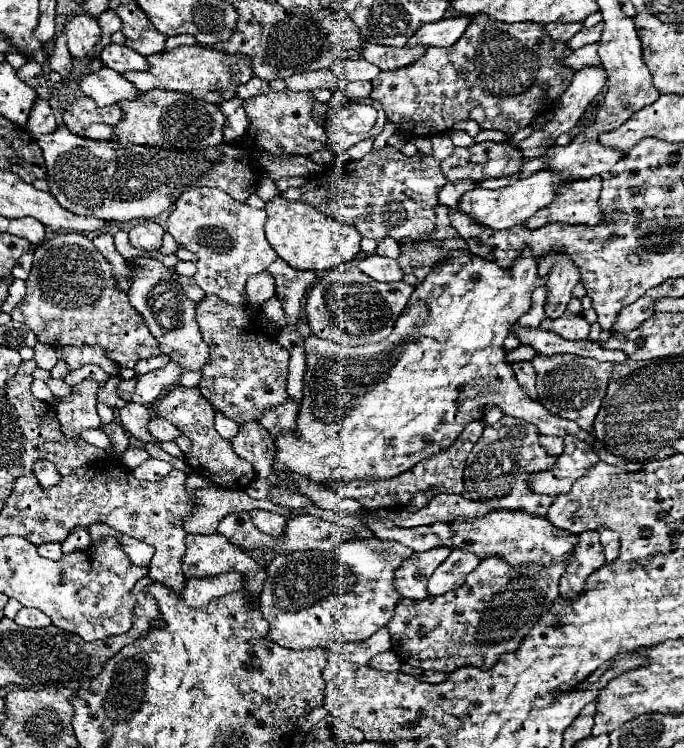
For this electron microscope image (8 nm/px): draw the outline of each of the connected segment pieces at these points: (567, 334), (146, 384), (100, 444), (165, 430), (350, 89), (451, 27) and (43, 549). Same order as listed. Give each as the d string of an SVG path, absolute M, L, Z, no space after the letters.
M565 310L563 316L559 316L555 320L543 318L539 328L547 330L547 332L555 332L565 340L585 340L589 336L591 324L583 318L583 314L571 314L569 310Z
M171 360L167 366L139 376L139 382L137 382L137 388L135 388L135 394L131 400L139 402L139 404L153 402L163 390L179 384L181 372L183 372L183 366L177 360Z
M83 430L81 432L81 438L85 440L85 442L89 442L89 444L95 444L97 448L103 448L103 450L111 450L111 440L107 438L107 434L105 432L101 432L101 430Z
M151 418L147 424L147 430L153 438L165 442L165 440L175 440L177 436L181 436L181 432L165 418Z
M349 82L345 86L345 96L351 100L361 100L371 94L371 82Z
M455 16L455 18L445 18L427 26L421 26L411 38L409 38L409 46L415 44L425 44L425 46L451 46L455 44L463 32L467 30L467 26L471 24L473 16Z
M43 544L43 546L39 546L39 554L49 560L59 560L63 556L59 544Z

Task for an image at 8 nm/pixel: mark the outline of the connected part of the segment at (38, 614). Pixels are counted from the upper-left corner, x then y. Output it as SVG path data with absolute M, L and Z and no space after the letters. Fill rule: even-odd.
M21 608L15 616L15 622L27 628L47 628L51 624L51 620L37 608Z

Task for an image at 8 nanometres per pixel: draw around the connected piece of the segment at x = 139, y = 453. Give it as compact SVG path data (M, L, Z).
M129 448L129 450L125 450L123 452L123 456L121 456L121 460L125 462L125 466L129 466L129 468L137 468L139 464L143 464L145 460L149 460L151 456L149 456L149 452L145 450L145 448Z

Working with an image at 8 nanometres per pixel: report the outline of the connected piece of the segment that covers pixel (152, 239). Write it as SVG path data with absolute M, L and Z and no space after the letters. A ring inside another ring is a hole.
M149 220L145 224L139 224L135 226L131 232L129 232L129 242L135 246L135 248L141 248L141 250L157 250L161 248L161 238L163 238L163 226Z

